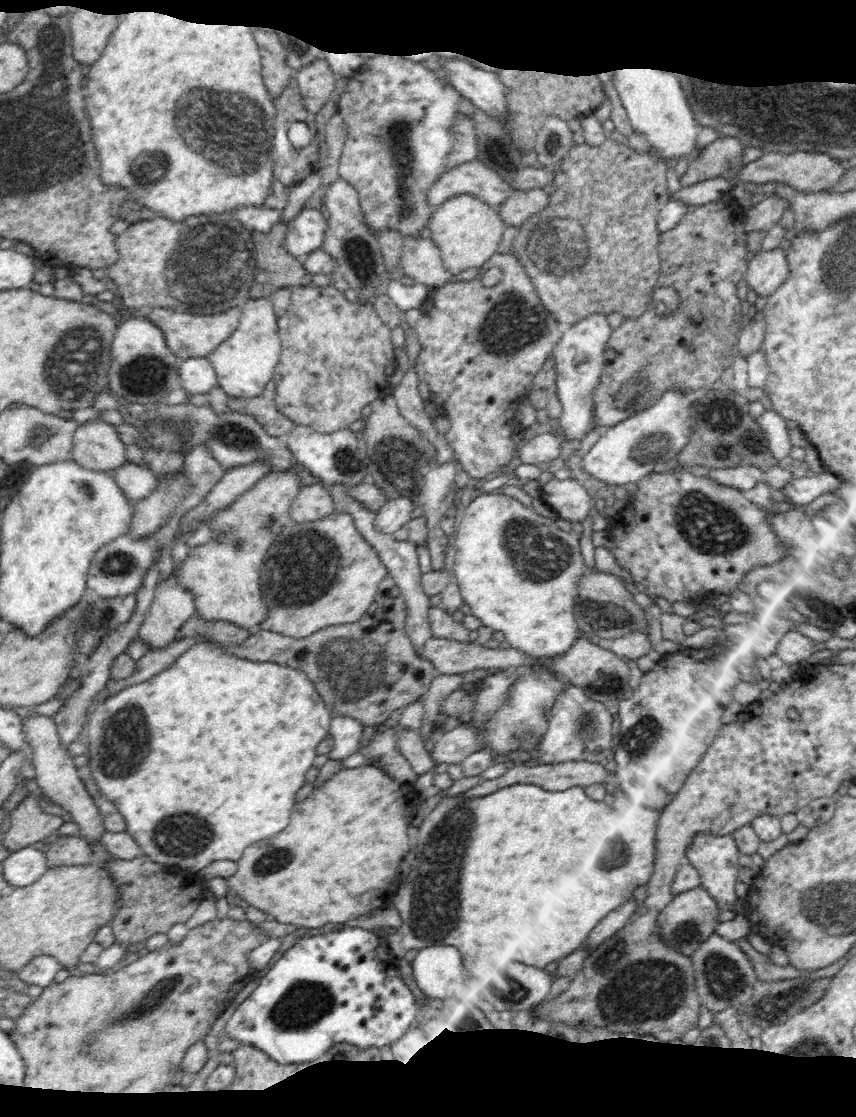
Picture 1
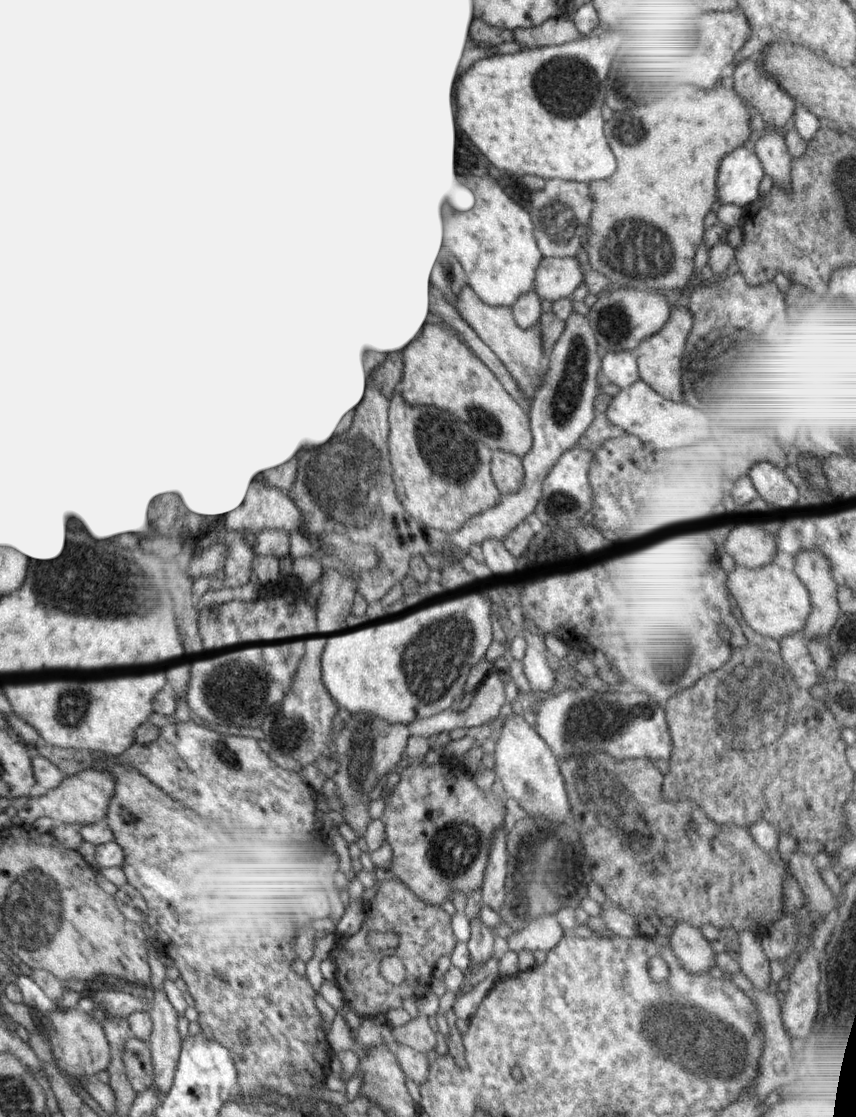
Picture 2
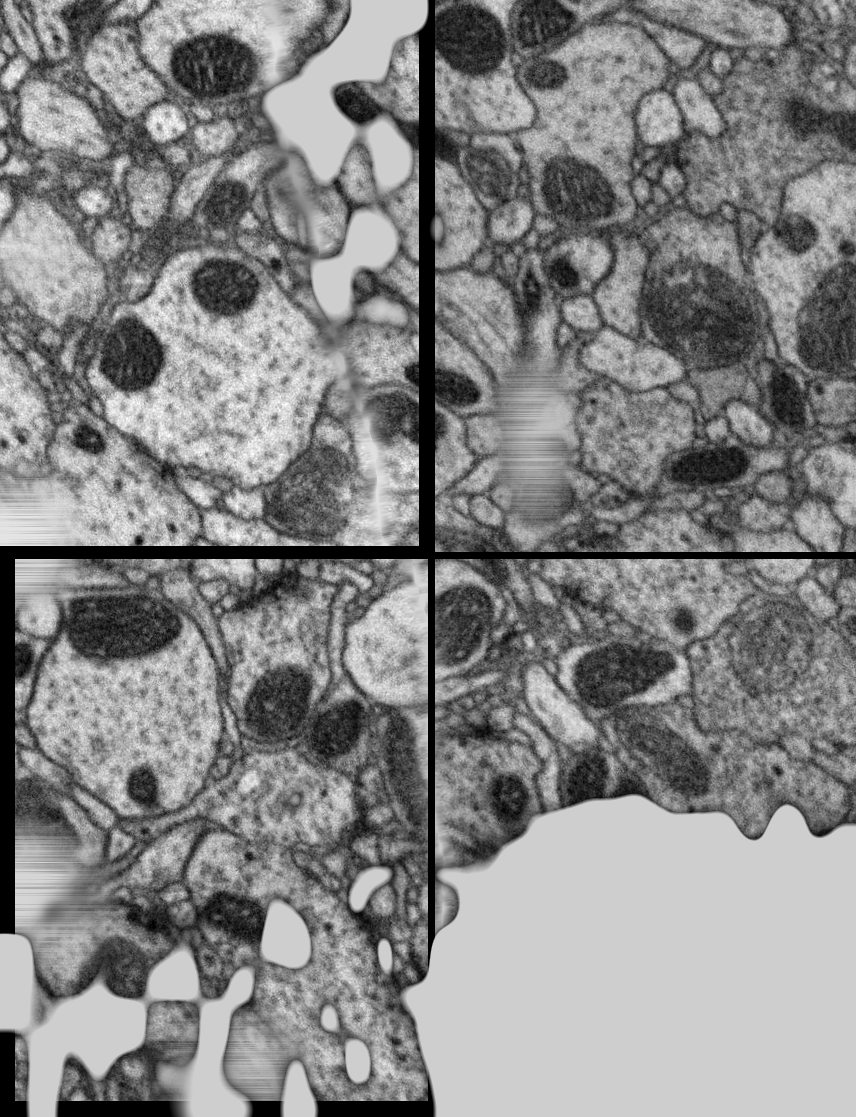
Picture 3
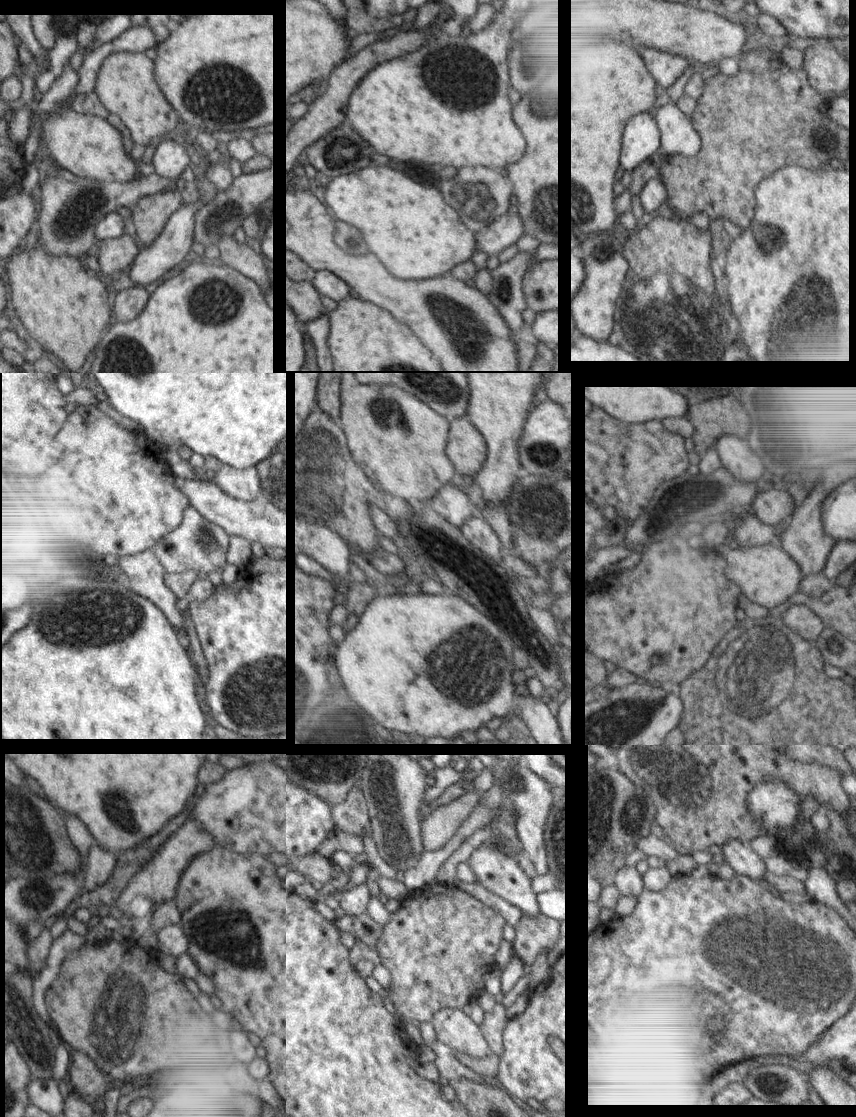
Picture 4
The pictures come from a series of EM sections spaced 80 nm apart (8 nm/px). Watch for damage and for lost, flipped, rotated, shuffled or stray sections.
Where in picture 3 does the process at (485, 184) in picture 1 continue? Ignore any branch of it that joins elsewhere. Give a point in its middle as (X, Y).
(815, 522)

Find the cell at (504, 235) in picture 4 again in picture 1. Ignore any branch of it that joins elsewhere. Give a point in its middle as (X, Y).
(98, 445)

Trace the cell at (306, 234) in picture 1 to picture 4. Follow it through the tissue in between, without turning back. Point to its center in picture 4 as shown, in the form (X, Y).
(736, 457)

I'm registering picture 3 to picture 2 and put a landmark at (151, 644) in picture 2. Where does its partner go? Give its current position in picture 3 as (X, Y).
(190, 659)

